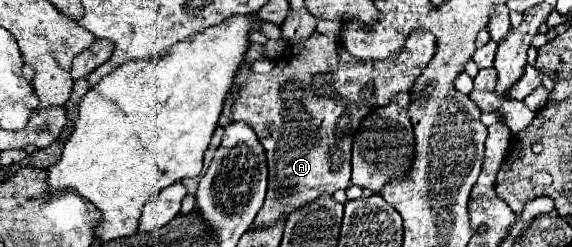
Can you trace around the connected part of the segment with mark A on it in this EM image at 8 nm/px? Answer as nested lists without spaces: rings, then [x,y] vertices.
[[[415,29],[407,37],[403,51],[395,59],[385,61],[361,61],[349,55],[337,39],[329,39],[315,31],[305,45],[287,47],[285,53],[279,57],[281,61],[277,61],[277,67],[271,73],[251,73],[233,105],[233,121],[247,123],[255,131],[267,153],[267,197],[251,229],[267,229],[277,221],[285,221],[291,213],[295,213],[295,209],[309,205],[323,193],[333,195],[337,189],[347,189],[351,185],[351,145],[355,129],[359,127],[363,117],[371,113],[371,109],[391,103],[391,99],[403,91],[409,93],[417,77],[431,61],[433,53],[435,37],[421,29]]]

